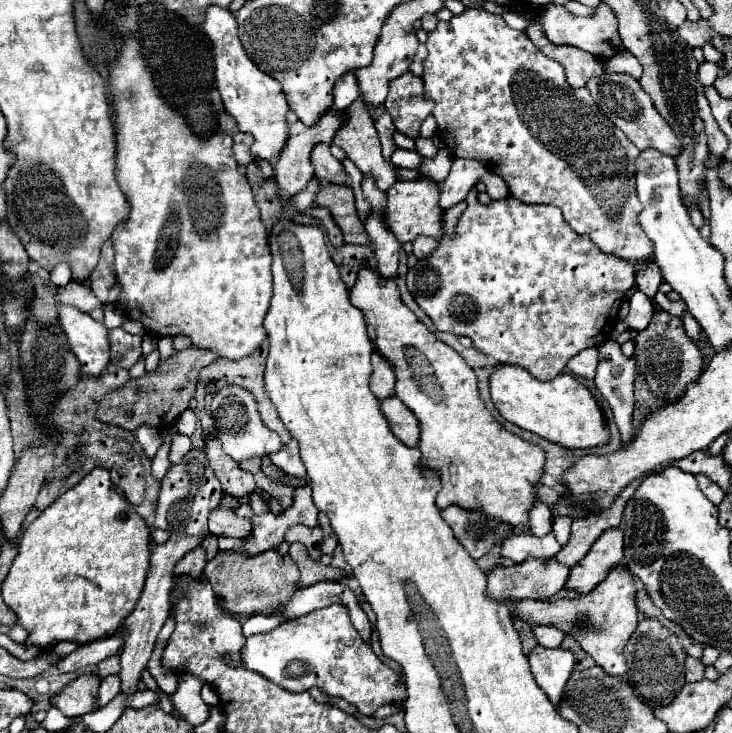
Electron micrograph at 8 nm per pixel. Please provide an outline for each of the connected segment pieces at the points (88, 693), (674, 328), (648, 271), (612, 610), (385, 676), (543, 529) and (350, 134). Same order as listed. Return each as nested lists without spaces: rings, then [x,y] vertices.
[[[83,673],[75,681],[65,685],[65,689],[51,695],[51,705],[61,709],[61,713],[67,717],[79,717],[93,711],[97,691],[99,691],[97,675]]]
[[[657,309],[647,329],[639,331],[635,337],[635,363],[637,371],[645,377],[651,393],[663,399],[667,405],[679,401],[679,397],[685,395],[687,385],[695,383],[703,373],[703,355],[697,345],[687,337],[683,321],[679,317],[669,315],[667,311]]]
[[[643,263],[643,265],[637,265],[637,289],[643,291],[651,301],[653,301],[653,307],[655,305],[655,293],[659,289],[659,285],[663,283],[663,277],[661,277],[661,271],[657,269],[657,265],[653,263]]]
[[[613,569],[607,579],[597,585],[589,595],[577,595],[575,599],[561,599],[561,601],[519,601],[517,615],[523,621],[535,621],[543,625],[555,625],[561,631],[573,635],[581,649],[595,659],[599,667],[603,667],[609,675],[629,681],[627,677],[627,661],[623,657],[623,647],[629,641],[631,633],[639,623],[637,603],[635,603],[635,579],[629,569],[619,571]]]
[[[339,603],[285,621],[269,633],[249,635],[241,649],[241,663],[293,693],[317,687],[329,697],[343,697],[363,715],[371,715],[381,705],[405,699],[405,689],[399,685],[397,673],[381,663],[373,649],[359,637],[351,625],[349,611]]]
[[[537,503],[531,509],[529,519],[531,519],[531,527],[527,529],[527,533],[531,535],[547,535],[553,529],[553,515],[545,503]]]
[[[357,99],[351,107],[347,107],[345,125],[337,131],[333,143],[339,145],[347,153],[347,157],[363,173],[373,173],[373,181],[381,191],[387,191],[397,181],[397,167],[391,161],[387,161],[387,167],[385,167],[385,159],[381,155],[381,143],[379,143],[379,137],[377,137],[377,129],[371,123],[371,115],[369,115],[369,111],[367,111],[367,107],[365,107],[365,103],[361,99]]]

